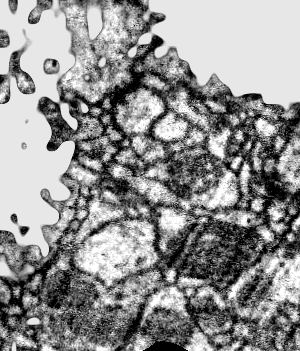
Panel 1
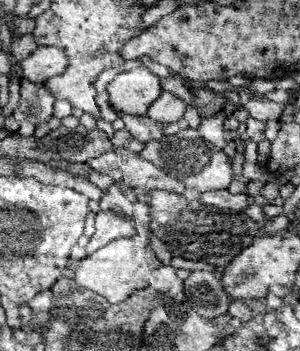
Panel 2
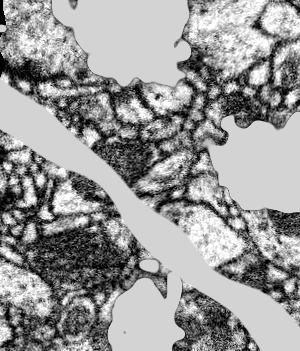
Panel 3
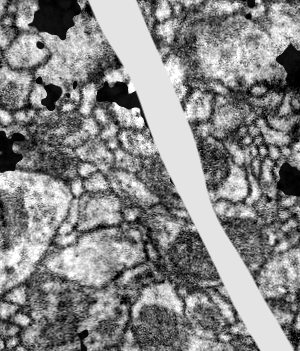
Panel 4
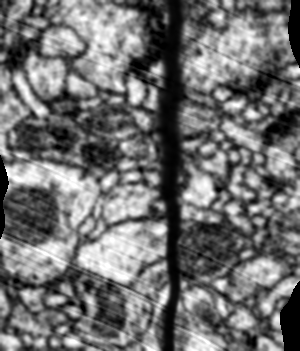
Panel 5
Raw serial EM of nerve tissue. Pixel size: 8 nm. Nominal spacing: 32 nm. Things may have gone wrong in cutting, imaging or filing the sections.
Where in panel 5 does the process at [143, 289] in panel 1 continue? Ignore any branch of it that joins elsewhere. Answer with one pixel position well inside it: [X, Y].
[116, 315]

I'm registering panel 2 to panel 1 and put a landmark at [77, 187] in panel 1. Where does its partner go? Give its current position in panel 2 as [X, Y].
[84, 204]

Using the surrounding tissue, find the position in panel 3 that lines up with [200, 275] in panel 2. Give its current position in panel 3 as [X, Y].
[83, 301]

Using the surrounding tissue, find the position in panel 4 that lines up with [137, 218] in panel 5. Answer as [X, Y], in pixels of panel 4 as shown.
[113, 223]

